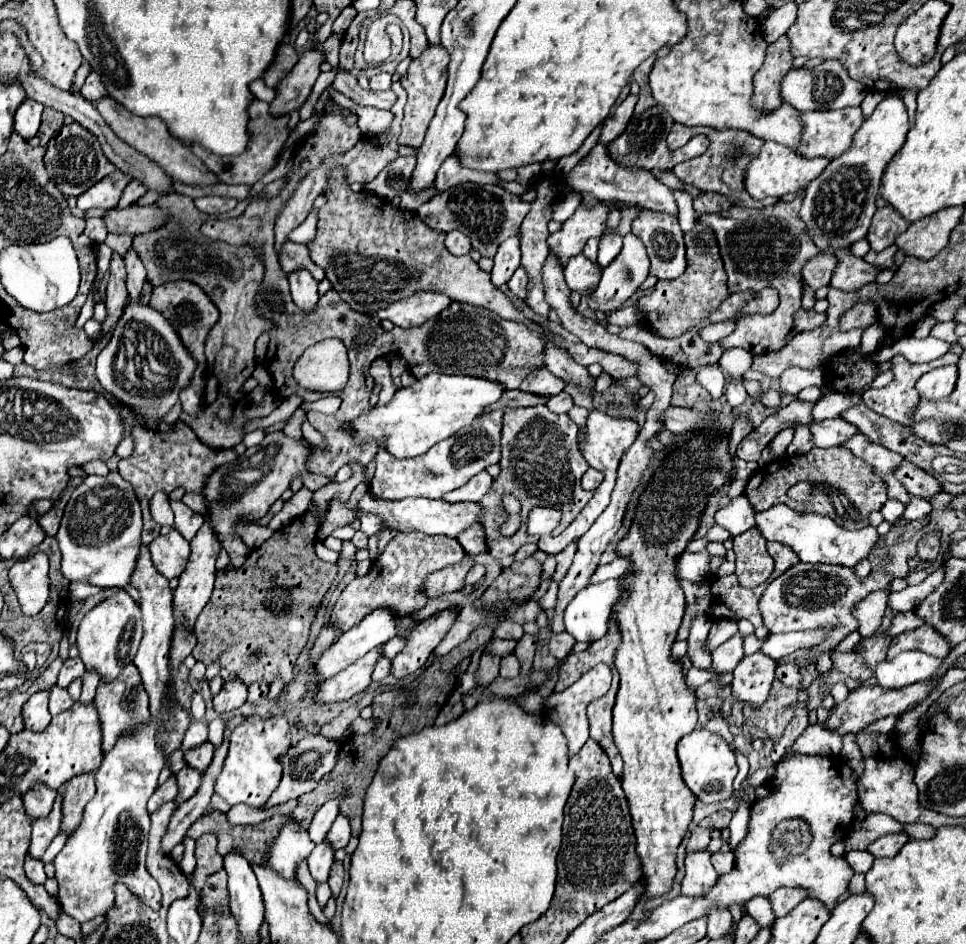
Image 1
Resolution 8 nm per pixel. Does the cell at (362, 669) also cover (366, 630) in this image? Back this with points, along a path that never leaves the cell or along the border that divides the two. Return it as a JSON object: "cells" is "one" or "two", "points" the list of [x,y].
{"cells":"two","points":[[320,682],[332,679],[332,676],[336,676],[338,672],[344,671],[350,664],[368,654],[370,650],[381,647]]}

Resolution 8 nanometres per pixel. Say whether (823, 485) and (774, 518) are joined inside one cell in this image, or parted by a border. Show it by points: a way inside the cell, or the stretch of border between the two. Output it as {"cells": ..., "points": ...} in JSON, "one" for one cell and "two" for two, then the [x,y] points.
{"cells":"two","points":[[755,512],[765,512],[778,504],[785,504],[796,512],[818,513],[822,516],[829,516],[832,520],[836,521],[837,525],[854,531]]}

